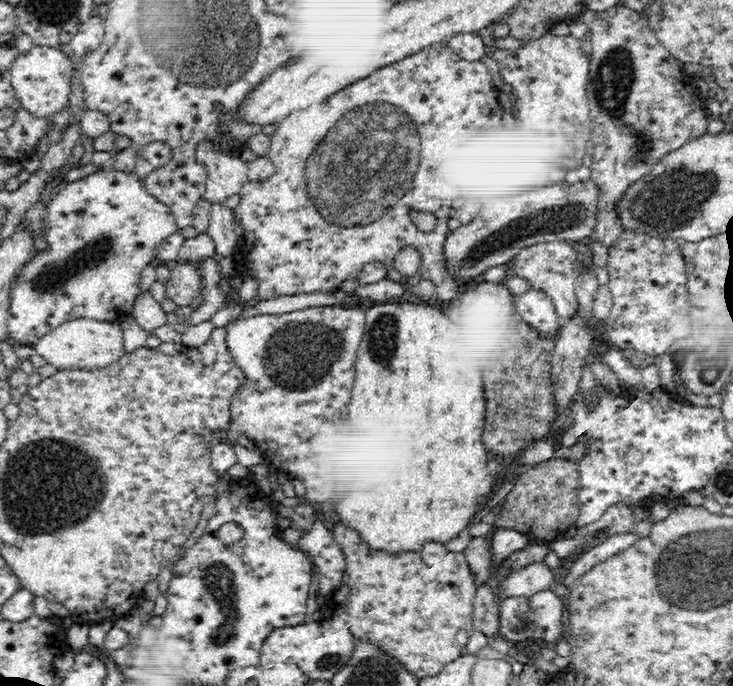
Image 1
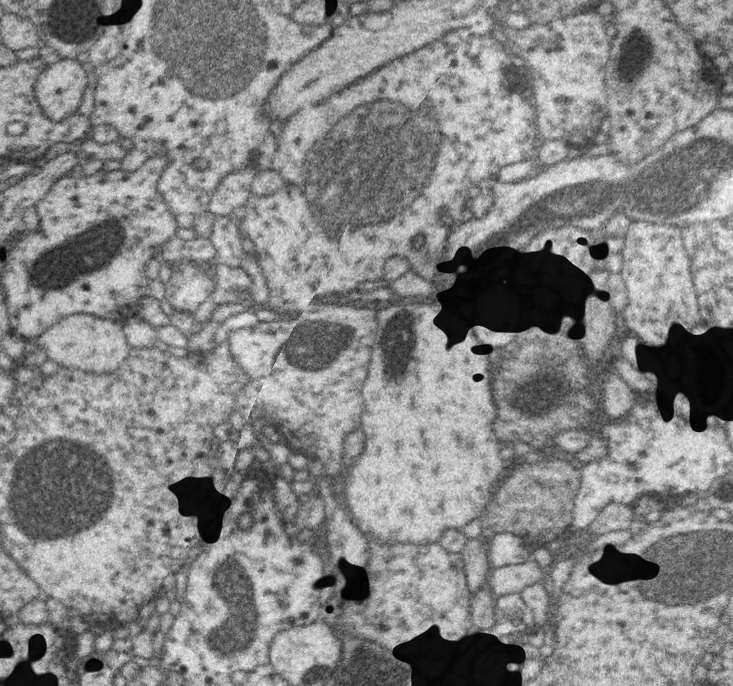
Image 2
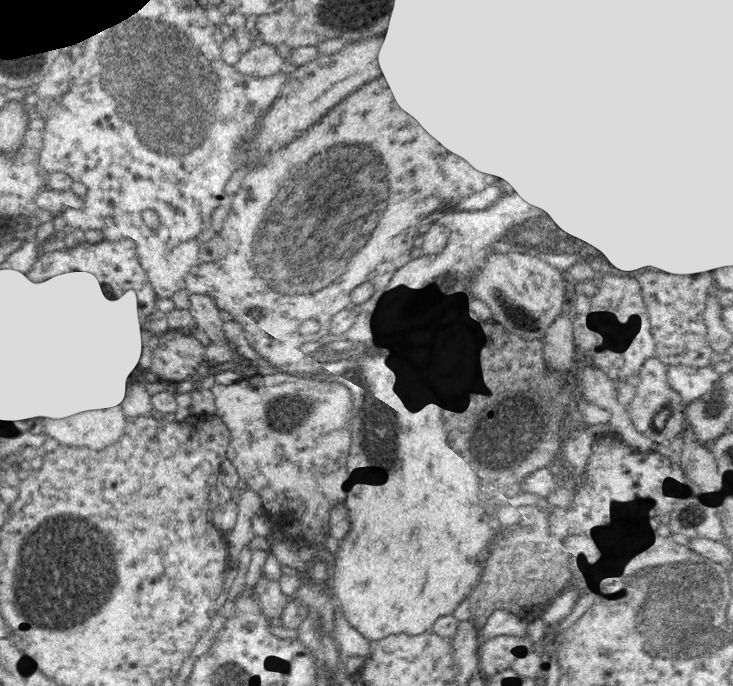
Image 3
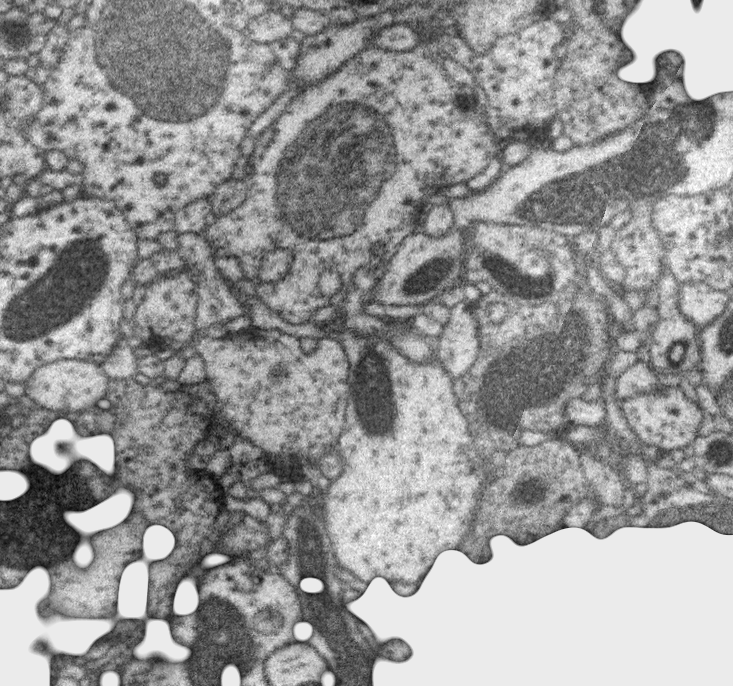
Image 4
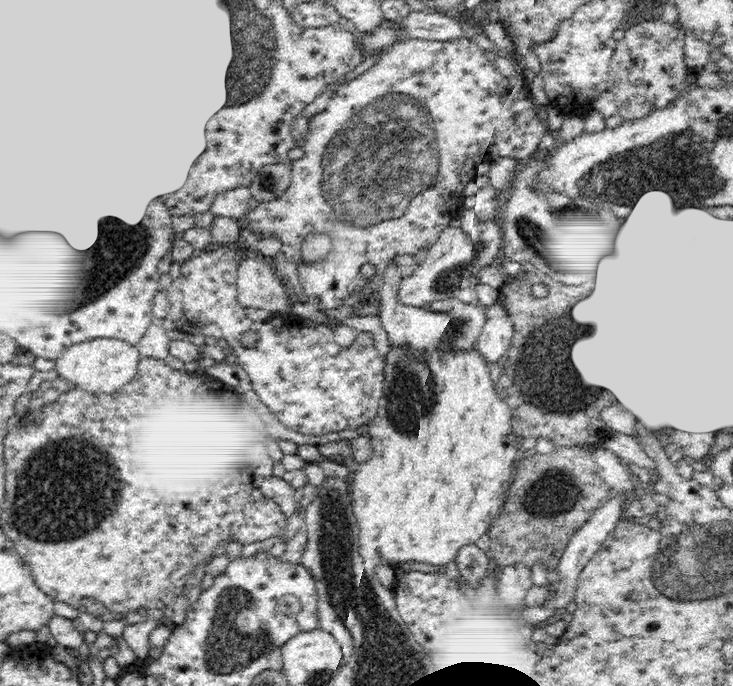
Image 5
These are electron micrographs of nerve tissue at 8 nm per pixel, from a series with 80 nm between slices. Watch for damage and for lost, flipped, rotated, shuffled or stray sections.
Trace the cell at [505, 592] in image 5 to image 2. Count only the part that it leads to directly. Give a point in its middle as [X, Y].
[510, 580]

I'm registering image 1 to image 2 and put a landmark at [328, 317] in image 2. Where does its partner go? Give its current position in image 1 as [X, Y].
[312, 325]

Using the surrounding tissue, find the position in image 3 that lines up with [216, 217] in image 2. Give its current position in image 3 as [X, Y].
[194, 292]

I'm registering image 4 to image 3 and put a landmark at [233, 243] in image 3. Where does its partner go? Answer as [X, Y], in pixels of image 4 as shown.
[252, 183]

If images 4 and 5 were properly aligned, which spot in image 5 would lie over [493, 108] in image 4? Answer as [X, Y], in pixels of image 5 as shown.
[545, 85]

